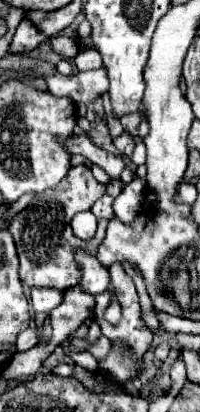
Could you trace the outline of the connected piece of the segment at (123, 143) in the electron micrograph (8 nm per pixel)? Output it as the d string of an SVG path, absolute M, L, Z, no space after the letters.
M122 133L120 137L116 137L116 139L114 139L114 145L116 145L116 149L118 149L122 155L126 155L126 157L130 157L132 151L134 151L134 147L136 147L136 143L134 143L134 139L132 139L130 133Z

